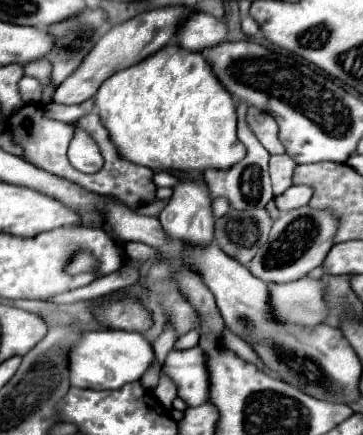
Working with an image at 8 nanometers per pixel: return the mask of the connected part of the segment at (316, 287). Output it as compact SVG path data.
M299 278L287 284L269 284L269 306L279 322L317 326L327 318L325 282Z

